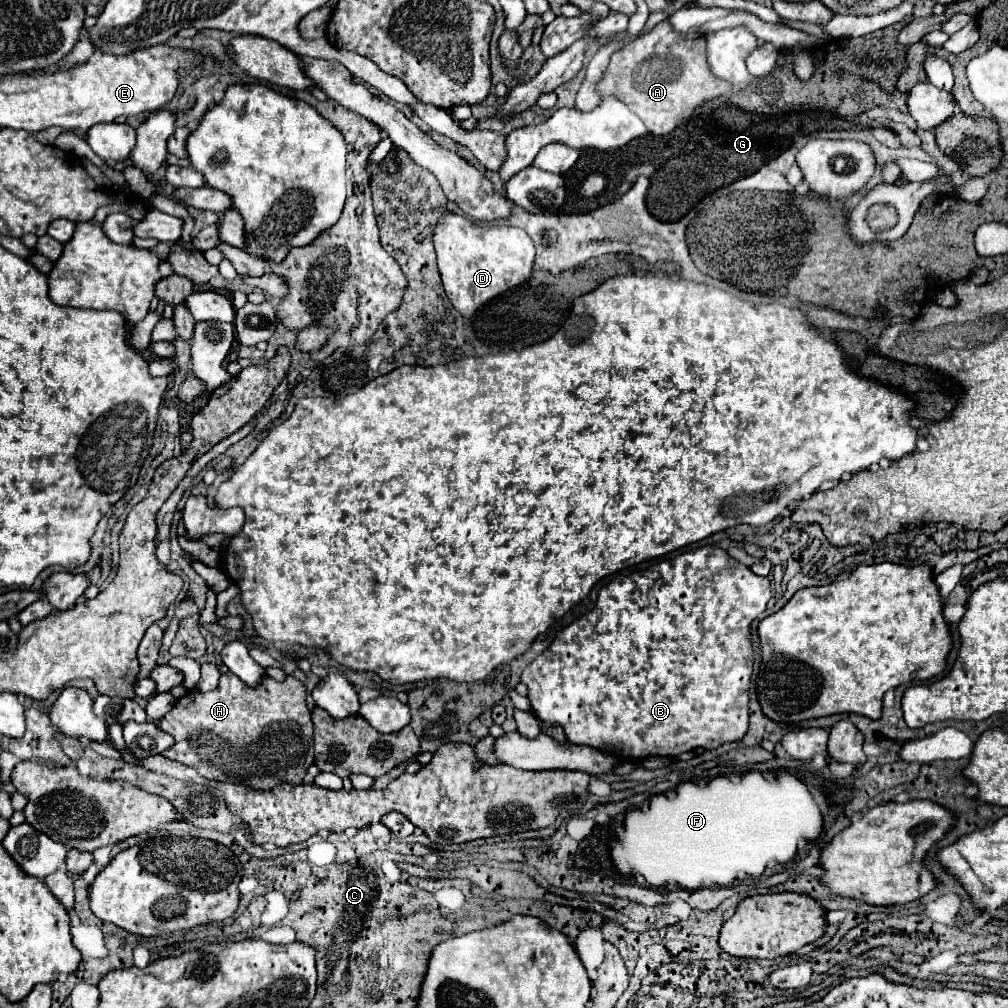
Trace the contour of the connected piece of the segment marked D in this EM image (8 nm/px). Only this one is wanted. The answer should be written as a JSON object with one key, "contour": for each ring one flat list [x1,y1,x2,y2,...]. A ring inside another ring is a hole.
{"contour":[[446,213,440,219,440,225,434,229,434,247,446,295,466,319,490,299,526,283,534,267,534,243,526,231,516,227,478,225,462,215]]}

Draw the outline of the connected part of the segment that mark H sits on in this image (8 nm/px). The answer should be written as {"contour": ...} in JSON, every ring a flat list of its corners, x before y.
{"contour":[[224,673,216,689,208,693,188,691,174,703,170,713,154,721,174,737,174,745,162,755,194,767,204,779,238,783,250,789,272,789,282,783,300,785,306,769,314,763,306,697,306,685,292,675,282,683,264,677,258,687,250,687,234,673]]}

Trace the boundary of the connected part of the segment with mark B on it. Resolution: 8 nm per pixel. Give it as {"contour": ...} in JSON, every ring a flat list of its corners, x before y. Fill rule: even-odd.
{"contour":[[698,547,682,555,662,559,648,569,638,569,628,575,616,575,600,593,596,607,580,617,578,621,564,627,552,645,538,655,522,673,520,681,528,687,528,699,532,703,532,713,548,725,560,725,566,733,568,743,590,745,602,751,610,751,614,757,626,759,646,759,652,755,680,755,692,749,716,749,730,741,740,741,748,731,748,703,750,703,750,679,754,671,754,645,750,639,752,621,766,609,770,601,770,581,768,577,754,575,746,565,732,559,724,549,718,547]]}

